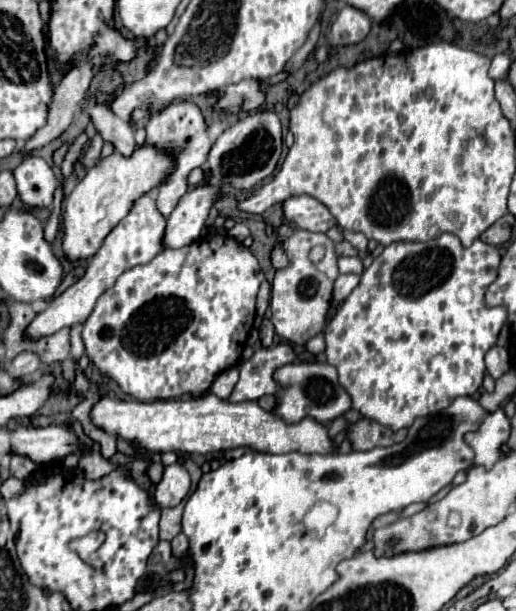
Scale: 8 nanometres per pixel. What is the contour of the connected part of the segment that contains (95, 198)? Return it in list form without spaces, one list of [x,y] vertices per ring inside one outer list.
[[[137,146],[133,156],[125,158],[113,152],[109,158],[101,158],[97,166],[87,170],[85,178],[75,186],[65,204],[63,214],[63,252],[69,262],[89,260],[103,244],[105,236],[129,214],[133,202],[157,188],[163,178],[173,170],[171,156],[151,148]]]

